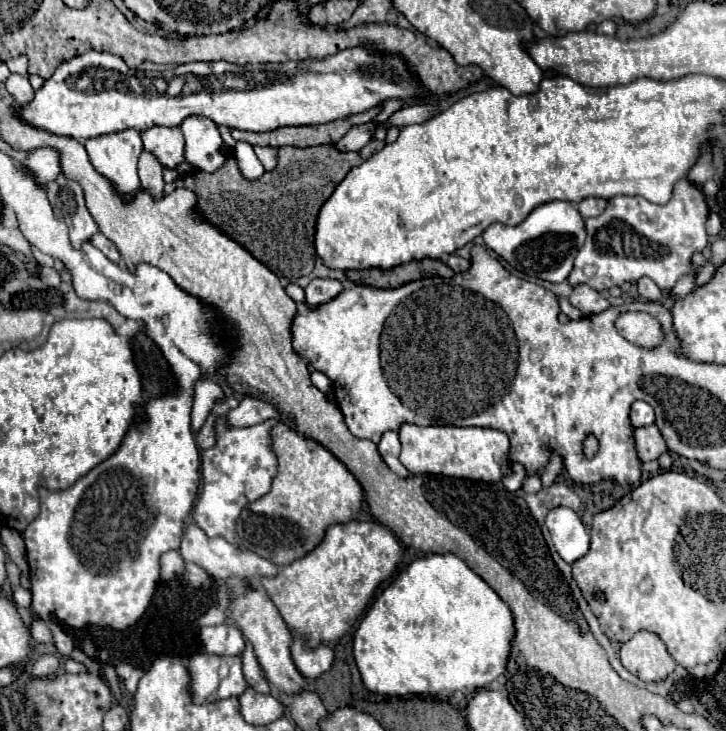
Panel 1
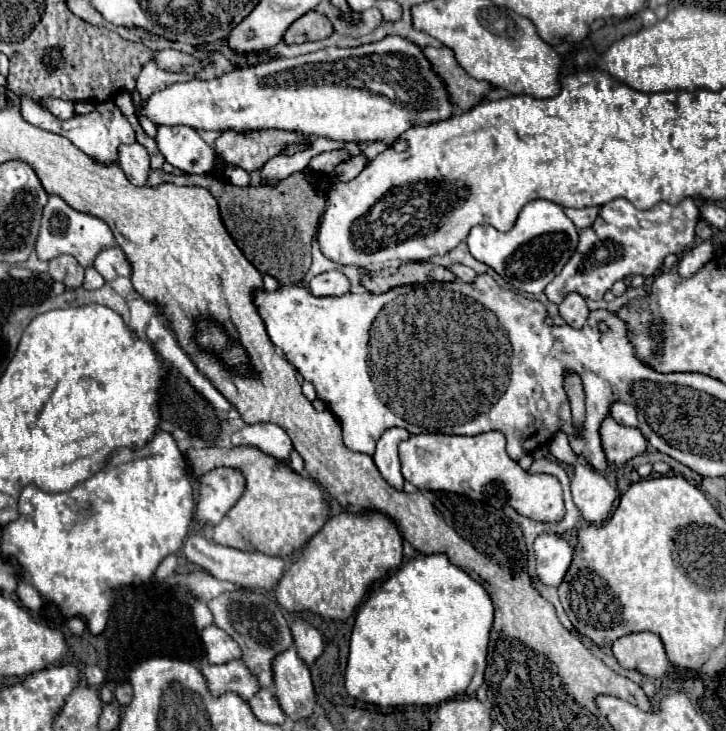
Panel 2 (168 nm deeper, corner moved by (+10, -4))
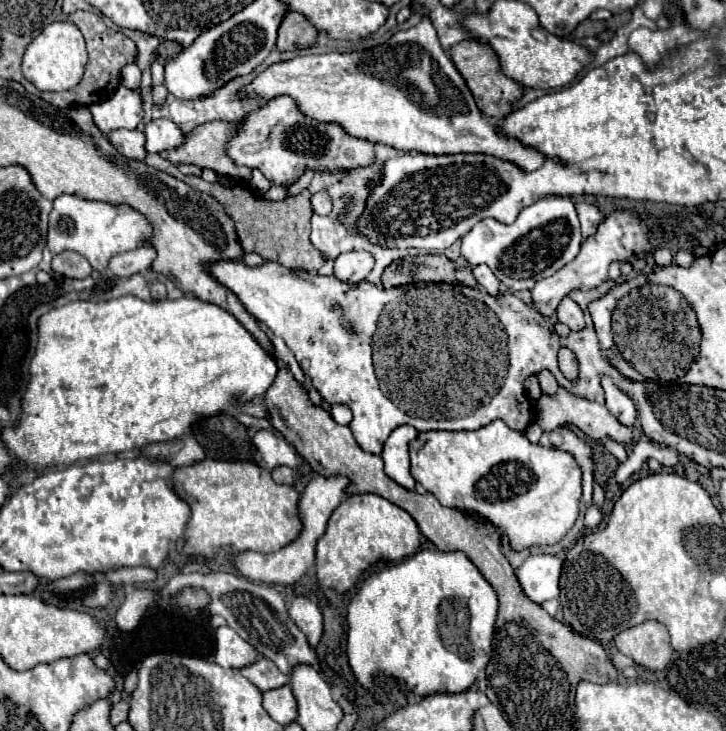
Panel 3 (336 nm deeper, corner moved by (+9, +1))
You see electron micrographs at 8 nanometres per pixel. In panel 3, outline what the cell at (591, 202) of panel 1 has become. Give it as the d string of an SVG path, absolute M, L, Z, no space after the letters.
M575 203L575 209L577 209L577 215L579 215L579 221L581 221L581 233L583 237L589 237L597 231L597 225L603 221L603 215L601 211L593 205L593 203Z

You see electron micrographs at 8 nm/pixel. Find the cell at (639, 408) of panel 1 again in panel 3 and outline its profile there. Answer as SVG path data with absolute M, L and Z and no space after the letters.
M601 377L601 385L605 389L607 409L617 417L619 423L631 427L637 419L637 411L635 411L633 401L621 389L617 389L609 377Z

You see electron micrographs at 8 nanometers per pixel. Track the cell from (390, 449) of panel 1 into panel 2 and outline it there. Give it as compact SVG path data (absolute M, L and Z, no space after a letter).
M390 428L380 436L376 452L372 456L384 480L396 490L402 490L404 486L404 478L400 472L400 460L398 460L398 444L408 438L410 434L404 428Z

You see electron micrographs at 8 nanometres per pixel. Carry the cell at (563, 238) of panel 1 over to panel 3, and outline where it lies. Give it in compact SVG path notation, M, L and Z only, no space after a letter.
M541 197L529 207L525 207L515 223L503 225L495 219L479 221L461 243L461 255L471 263L485 263L499 281L509 289L533 289L533 285L557 273L563 265L573 261L581 245L581 227L569 197Z

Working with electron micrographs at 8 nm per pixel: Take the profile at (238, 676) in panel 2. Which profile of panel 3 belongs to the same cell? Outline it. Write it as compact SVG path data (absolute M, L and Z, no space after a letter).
M257 657L255 663L241 667L241 675L247 677L259 691L269 691L269 689L277 689L289 683L289 675L283 675L273 661L265 659L265 657Z

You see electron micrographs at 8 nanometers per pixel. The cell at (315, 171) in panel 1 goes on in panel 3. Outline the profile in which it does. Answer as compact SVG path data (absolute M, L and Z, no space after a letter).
M157 153L147 155L145 163L157 171L169 173L181 181L185 181L187 185L191 185L197 191L209 193L213 197L217 197L217 201L221 201L221 205L225 207L225 211L231 215L239 241L243 245L243 249L247 253L257 253L261 255L265 261L275 261L283 267L289 269L301 269L301 271L317 271L325 259L321 257L321 253L311 245L309 241L309 233L311 233L311 215L313 215L313 207L311 207L311 193L309 189L303 189L299 195L295 197L287 197L283 201L269 201L261 195L257 195L251 187L247 185L221 185L219 181L215 183L207 183L201 177L195 175L183 175L177 171L177 167L165 159L161 159Z

